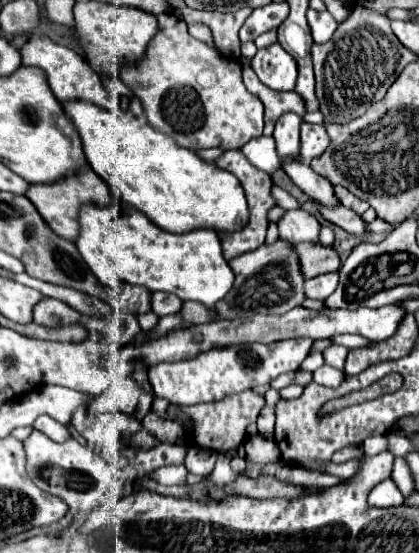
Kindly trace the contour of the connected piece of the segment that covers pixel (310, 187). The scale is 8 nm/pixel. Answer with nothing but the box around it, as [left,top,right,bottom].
[282,159,340,205]

